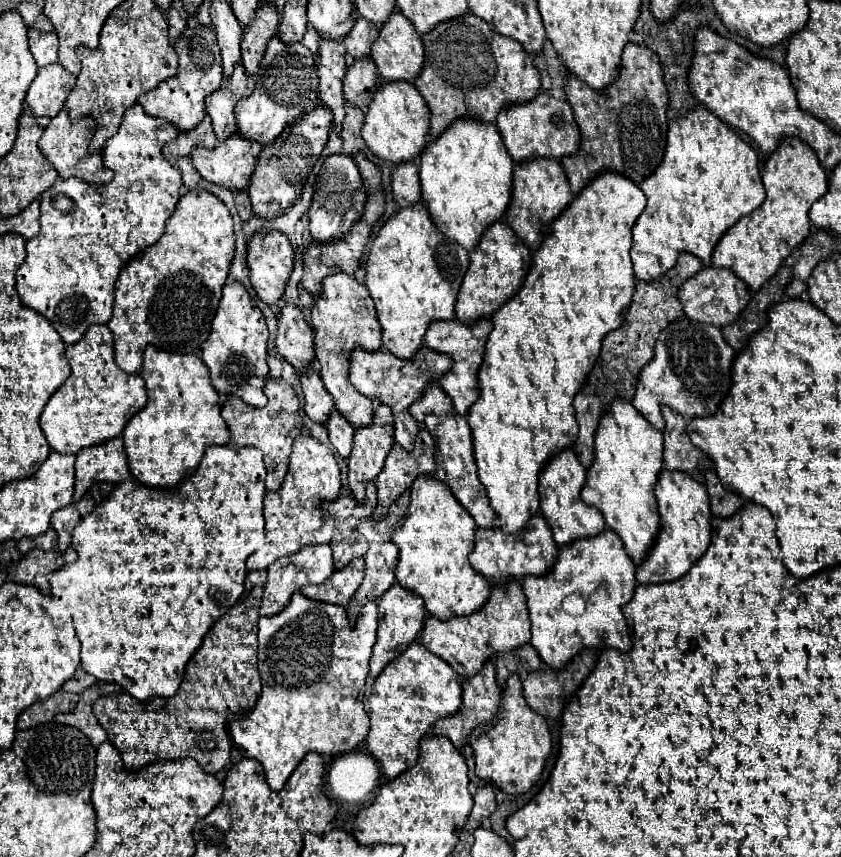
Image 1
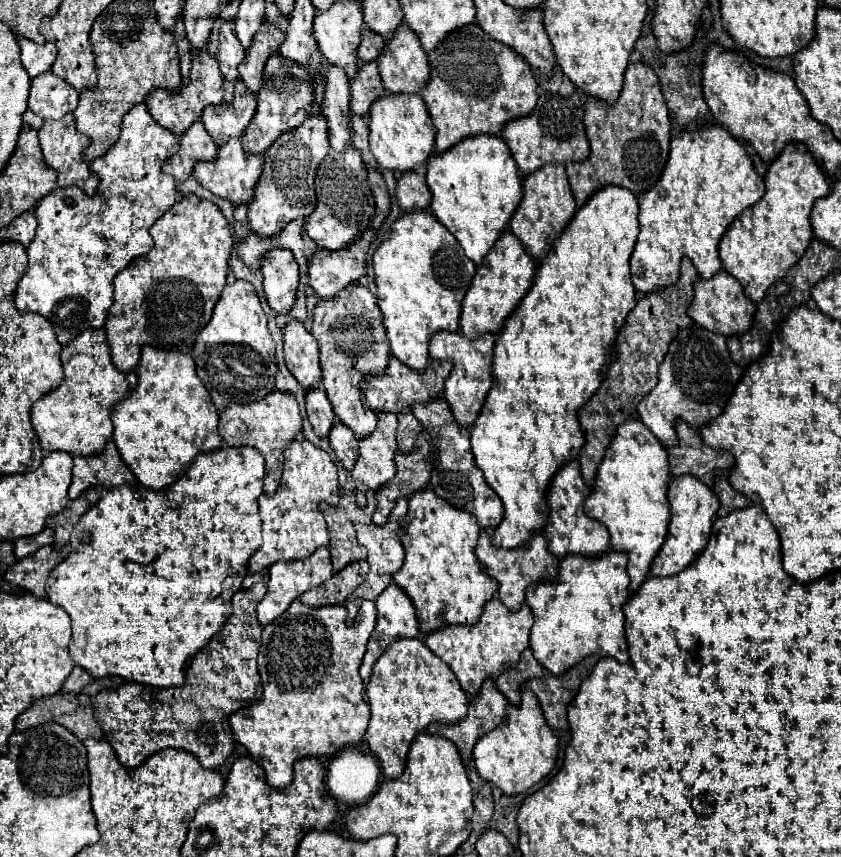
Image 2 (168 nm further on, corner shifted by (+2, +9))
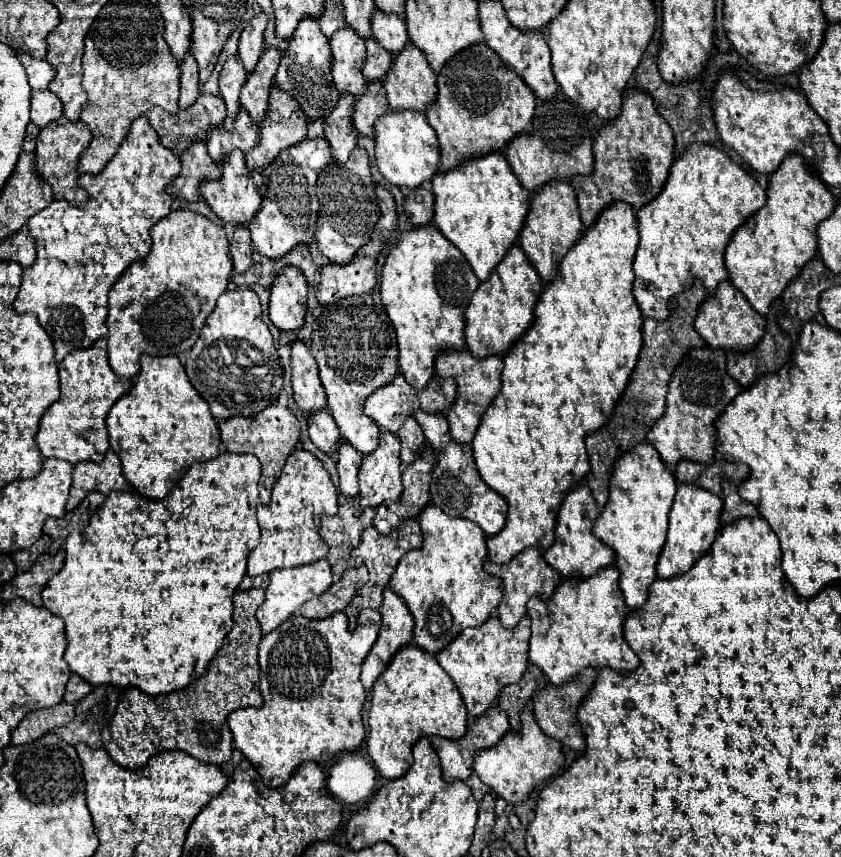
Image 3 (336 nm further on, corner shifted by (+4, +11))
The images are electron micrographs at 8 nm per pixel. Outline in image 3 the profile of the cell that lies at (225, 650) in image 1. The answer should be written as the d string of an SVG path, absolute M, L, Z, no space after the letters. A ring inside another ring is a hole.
M248 589L248 591L234 593L234 627L226 635L224 645L218 651L218 655L210 661L206 675L200 677L190 687L186 687L182 691L166 693L166 695L154 695L154 697L140 693L138 689L124 689L120 703L116 707L116 715L110 723L110 739L104 743L104 749L108 751L108 755L112 757L114 763L118 763L124 769L136 771L146 765L148 757L162 753L162 751L172 751L172 749L184 751L184 753L196 757L198 761L214 763L214 765L222 765L232 757L232 731L226 725L226 717L236 709L262 707L262 703L264 703L262 695L260 695L260 687L258 687L258 675L260 675L258 643L262 639L262 631L254 617L254 613L262 605L262 601L264 601L264 589Z

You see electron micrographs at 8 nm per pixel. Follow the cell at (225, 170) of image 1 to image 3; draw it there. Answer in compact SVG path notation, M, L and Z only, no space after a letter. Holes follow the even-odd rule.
M234 151L224 159L222 165L222 179L220 181L204 181L200 185L200 195L202 199L208 203L208 207L224 221L224 223L232 223L236 225L248 225L250 219L258 213L260 203L262 203L262 195L260 195L260 187L262 187L262 177L258 171L248 171L246 163L244 163L244 153L242 151Z

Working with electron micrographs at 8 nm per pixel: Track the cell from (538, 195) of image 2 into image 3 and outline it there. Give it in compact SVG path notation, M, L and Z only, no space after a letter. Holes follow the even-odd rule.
M550 181L542 189L538 189L532 197L530 213L520 233L520 247L526 253L528 261L534 265L534 269L538 271L538 275L542 277L542 281L550 283L556 277L564 253L572 249L572 245L582 237L582 233L584 227L580 221L574 189L566 181Z

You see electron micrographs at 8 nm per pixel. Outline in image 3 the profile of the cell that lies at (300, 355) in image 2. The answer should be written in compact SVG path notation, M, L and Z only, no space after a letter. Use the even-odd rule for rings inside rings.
M296 341L292 345L292 389L294 389L294 401L302 409L304 417L312 415L318 409L326 407L326 393L322 389L316 361L310 353L310 347L302 341Z

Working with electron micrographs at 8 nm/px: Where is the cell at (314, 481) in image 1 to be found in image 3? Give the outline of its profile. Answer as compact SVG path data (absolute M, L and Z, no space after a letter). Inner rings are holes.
M296 449L282 469L274 485L270 505L258 507L258 523L262 537L248 557L248 575L264 575L280 567L298 567L320 561L328 553L328 545L320 537L320 521L324 515L338 513L338 489L334 487L324 465L308 451Z

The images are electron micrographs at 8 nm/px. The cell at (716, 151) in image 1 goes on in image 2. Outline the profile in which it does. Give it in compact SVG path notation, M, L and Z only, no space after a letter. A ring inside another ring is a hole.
M704 125L696 133L694 131L682 131L672 137L670 141L670 155L668 163L656 181L656 187L644 191L644 195L638 195L640 201L640 235L636 241L636 247L630 257L630 269L632 269L632 283L638 293L656 291L660 287L676 283L680 275L680 261L682 257L690 257L694 267L698 269L700 277L708 279L714 273L722 269L720 257L718 257L718 243L728 225L750 205L758 203L764 195L764 181L756 173L750 155L746 153L744 145L732 137L724 127L720 125Z

